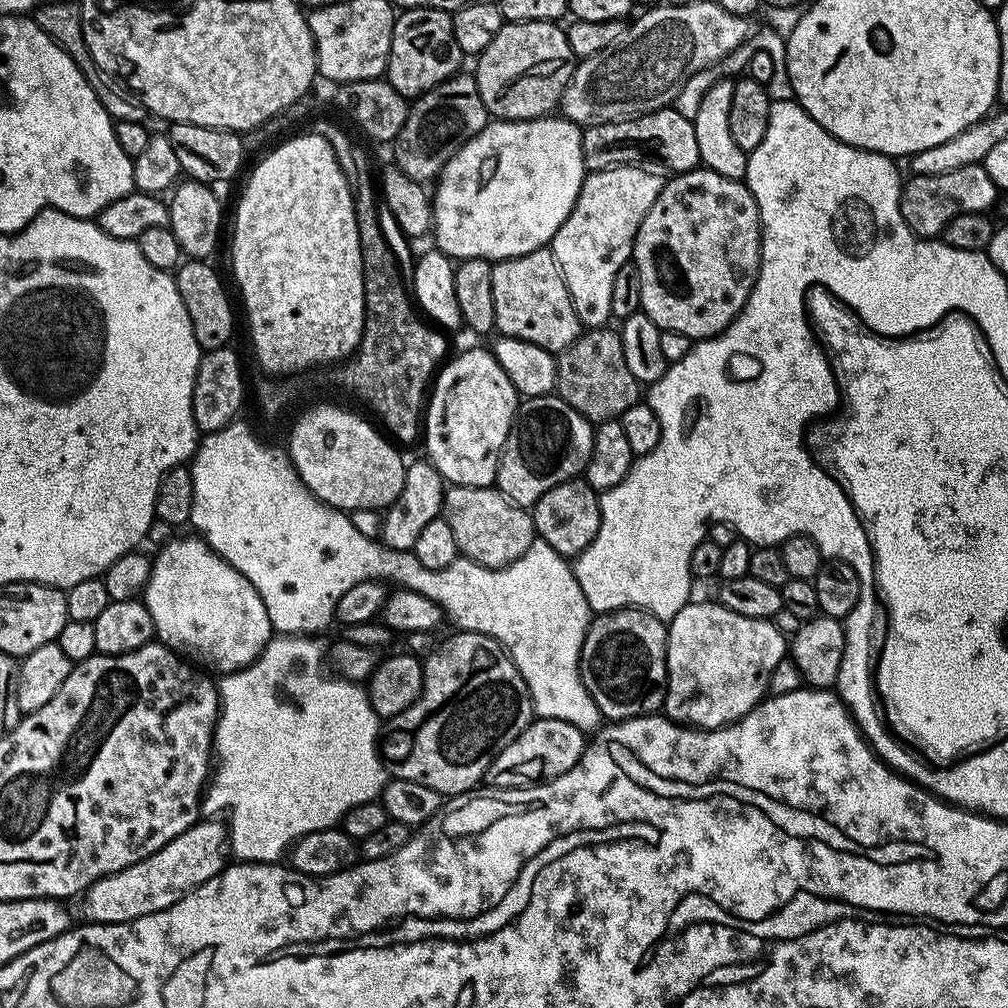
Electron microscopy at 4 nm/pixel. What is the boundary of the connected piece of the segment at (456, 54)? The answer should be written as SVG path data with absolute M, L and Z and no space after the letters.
M410 8L401 11L392 28L386 79L409 98L421 96L461 71L462 53L454 38L451 15L443 8Z

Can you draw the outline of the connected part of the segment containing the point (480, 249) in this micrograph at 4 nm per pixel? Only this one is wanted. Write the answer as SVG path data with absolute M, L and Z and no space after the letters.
M549 114L540 116L536 120L498 120L493 119L474 138L467 140L463 146L446 162L446 166L441 170L438 179L435 181L432 197L432 227L434 237L436 236L435 247L441 252L445 252L453 261L462 260L486 260L495 262L498 260L508 260L512 256L530 254L534 250L551 245L554 234L566 222L566 218L572 213L574 202L580 193L580 187L584 181L586 169L584 167L584 138L581 125L564 119L560 114Z

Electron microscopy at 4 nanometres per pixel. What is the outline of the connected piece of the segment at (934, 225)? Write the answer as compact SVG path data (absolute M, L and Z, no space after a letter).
M983 164L962 166L962 170L950 170L950 174L909 175L900 189L900 209L906 226L916 236L936 238L943 233L944 227L958 214L971 212L987 213L988 207L998 200L998 189L990 174L986 174Z

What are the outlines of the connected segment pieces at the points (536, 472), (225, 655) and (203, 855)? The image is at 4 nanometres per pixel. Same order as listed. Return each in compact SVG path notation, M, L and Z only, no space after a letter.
M555 394L525 399L500 455L495 487L518 505L536 504L546 490L583 473L592 453L593 431L588 419Z
M191 535L180 536L170 541L160 553L155 553L150 582L142 593L144 605L150 610L150 618L154 618L155 639L189 661L199 662L213 673L236 672L253 664L272 639L274 633L270 614L266 614L266 606L262 606L258 590L246 582L243 574L220 557L199 535Z
M201 819L178 834L178 838L166 842L162 850L142 858L142 862L134 862L134 866L126 866L126 870L98 878L84 889L79 901L84 911L83 919L94 924L129 924L146 914L174 906L174 902L181 900L190 890L214 878L226 866L224 852L226 856L228 844L228 829L216 820L219 819Z

